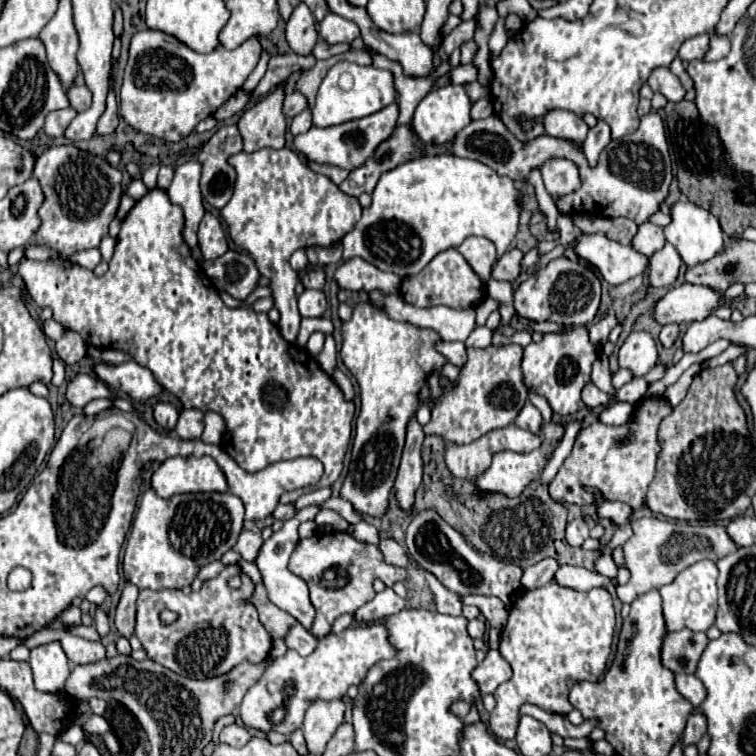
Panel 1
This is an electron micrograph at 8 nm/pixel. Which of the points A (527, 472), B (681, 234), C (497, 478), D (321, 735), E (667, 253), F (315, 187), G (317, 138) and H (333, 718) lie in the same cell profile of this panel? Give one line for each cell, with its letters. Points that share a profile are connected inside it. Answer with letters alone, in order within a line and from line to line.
A C
B
D H
E
F
G

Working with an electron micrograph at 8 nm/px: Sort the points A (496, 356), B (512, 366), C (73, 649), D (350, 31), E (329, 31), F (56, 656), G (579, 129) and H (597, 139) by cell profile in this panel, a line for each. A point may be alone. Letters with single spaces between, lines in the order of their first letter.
A B
C
D E
F
G
H

